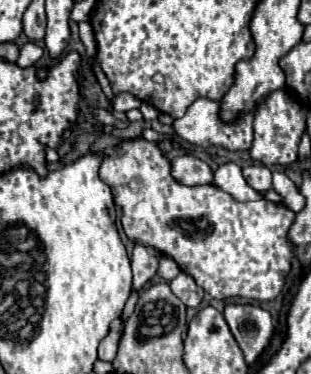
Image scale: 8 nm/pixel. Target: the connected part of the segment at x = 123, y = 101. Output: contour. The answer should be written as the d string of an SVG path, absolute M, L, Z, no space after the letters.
M123 92L123 94L115 96L115 100L113 100L113 110L127 112L127 110L131 110L131 108L137 108L139 104L141 104L141 100L137 100L137 98L133 98L131 94Z

